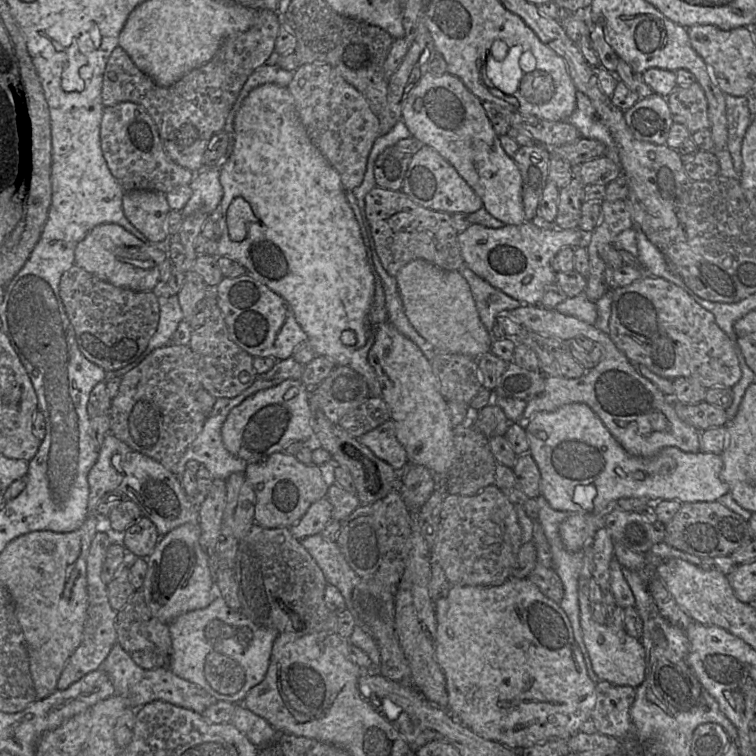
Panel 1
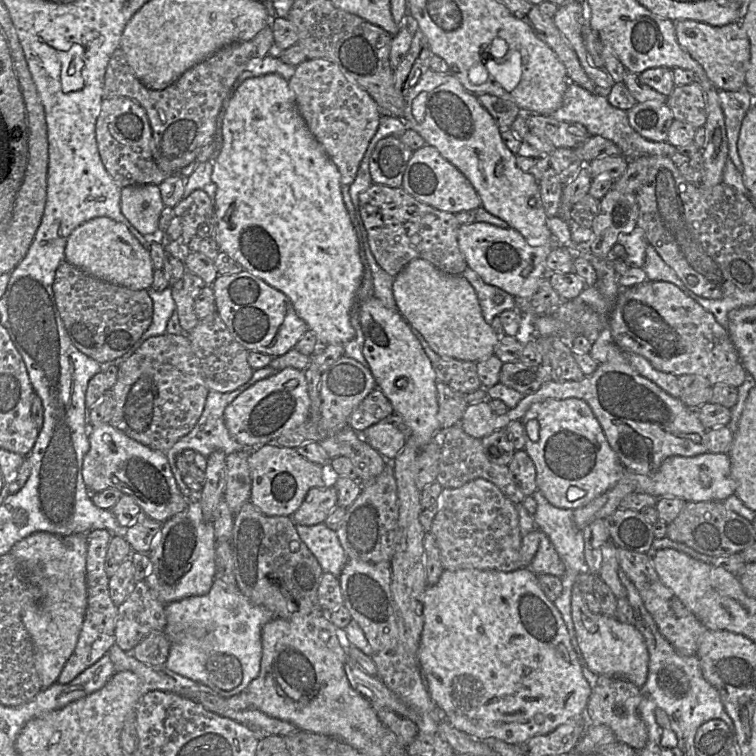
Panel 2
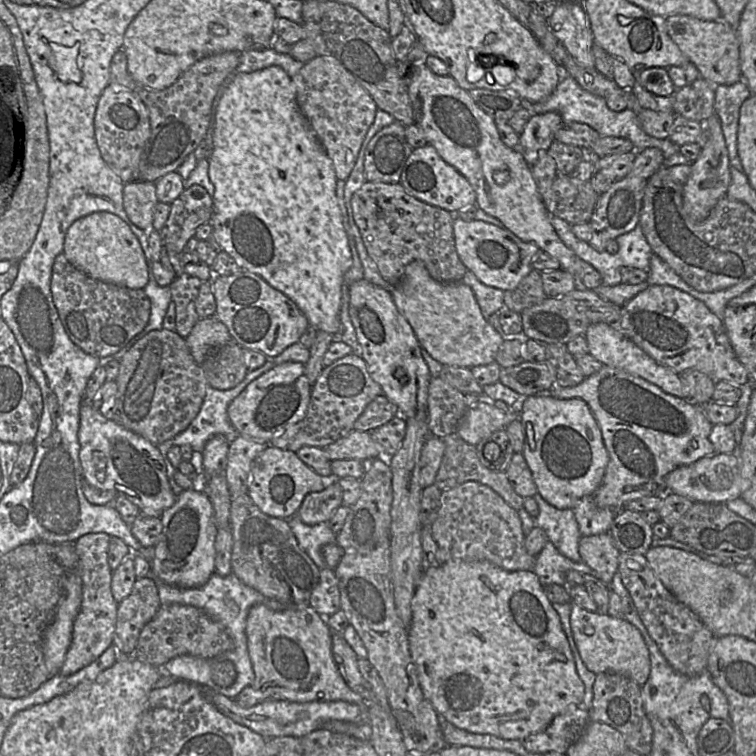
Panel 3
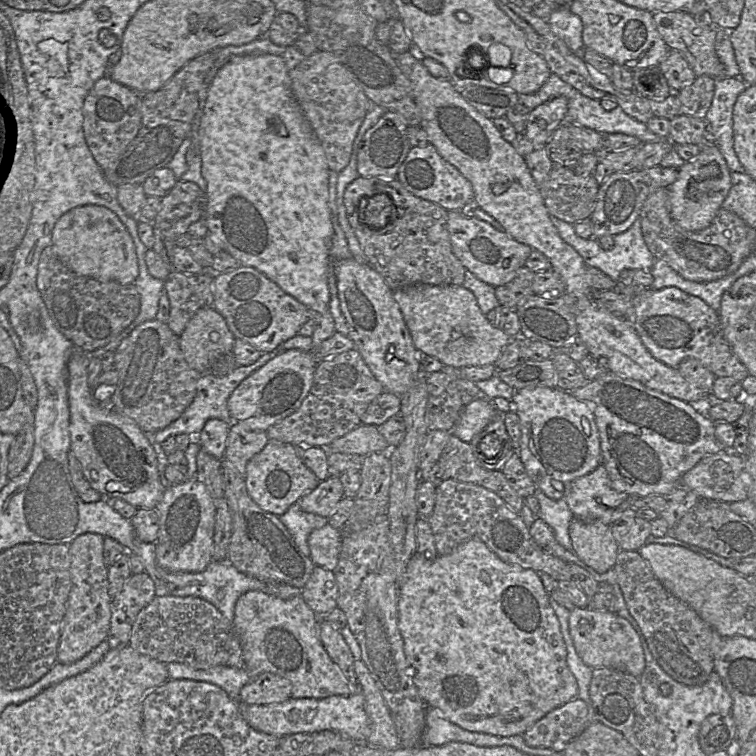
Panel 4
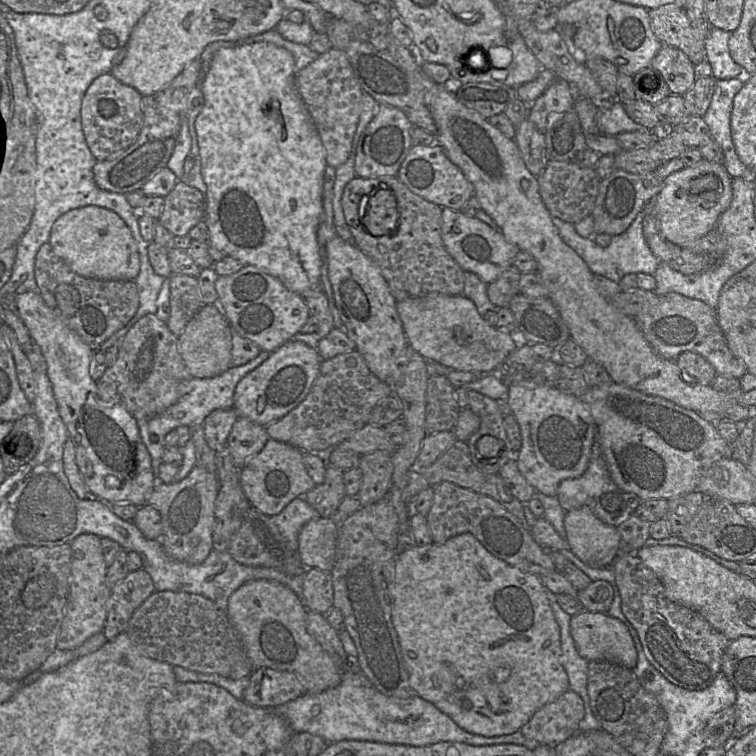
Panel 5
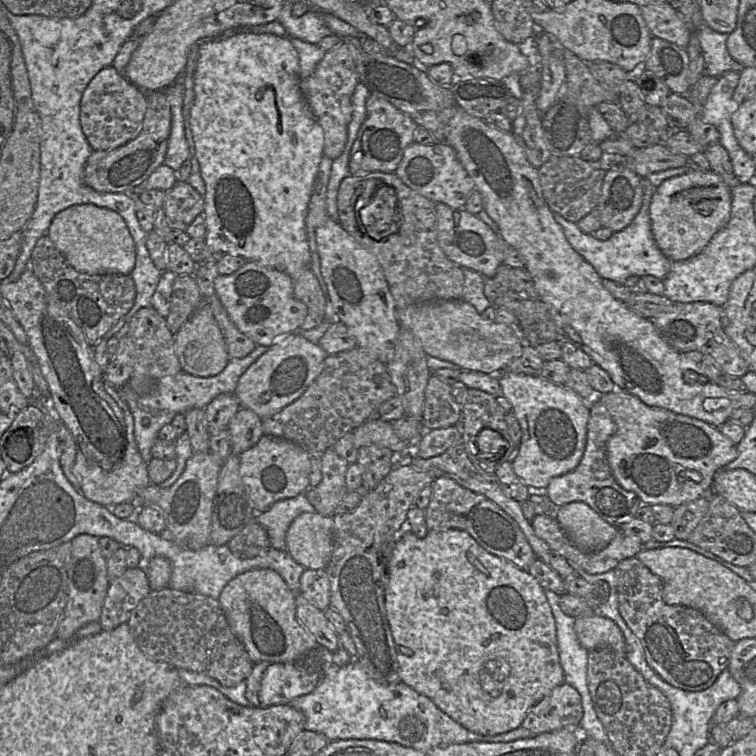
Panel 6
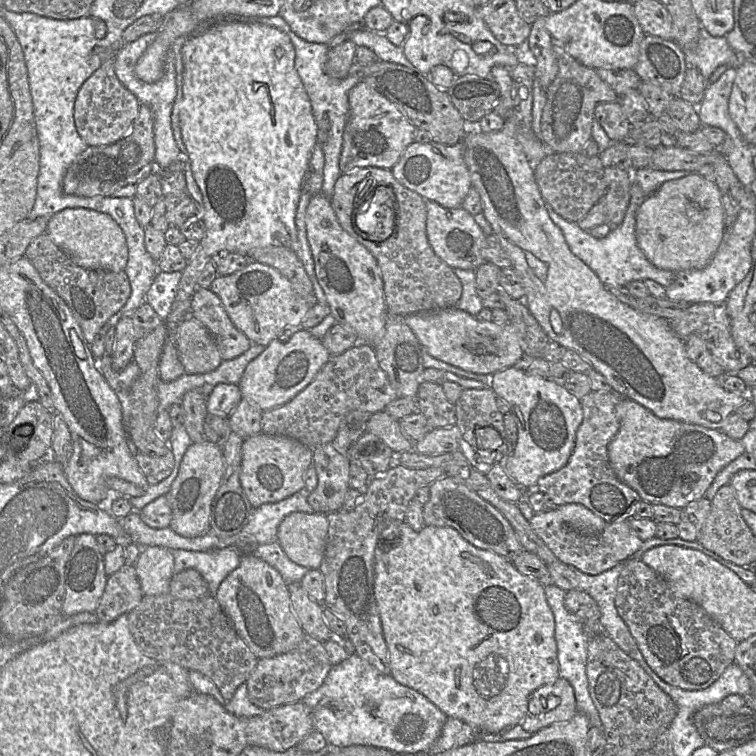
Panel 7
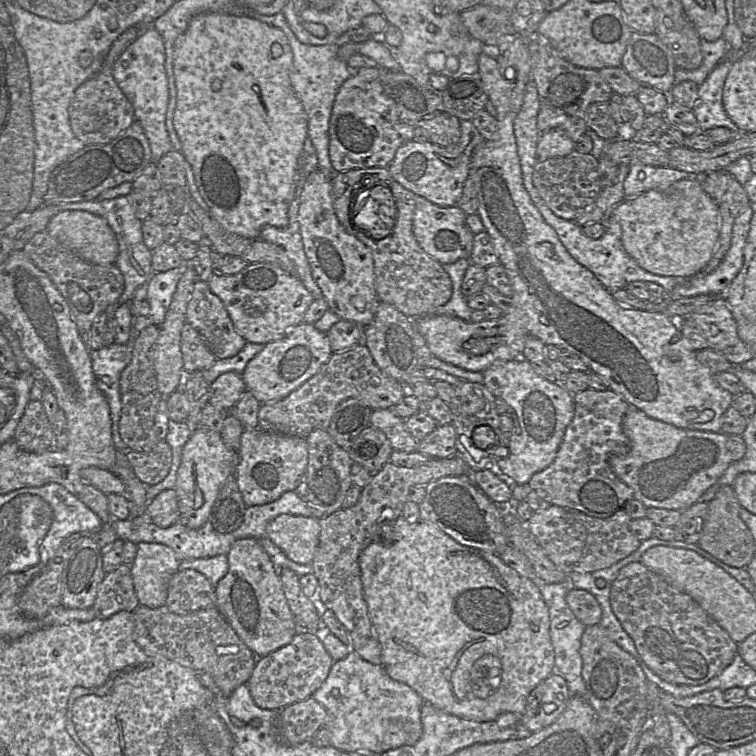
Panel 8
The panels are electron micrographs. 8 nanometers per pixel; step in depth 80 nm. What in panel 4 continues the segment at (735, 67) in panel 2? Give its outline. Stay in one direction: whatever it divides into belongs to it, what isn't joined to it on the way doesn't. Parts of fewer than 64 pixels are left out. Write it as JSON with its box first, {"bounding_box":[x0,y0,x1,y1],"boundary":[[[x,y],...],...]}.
{"bounding_box":[652,11,732,80],"boundary":[[[681,11],[656,12],[652,14],[656,30],[660,37],[670,50],[677,50],[684,57],[697,77],[705,75],[716,80],[732,78],[725,77],[724,65],[719,60],[715,50],[718,27],[711,24],[707,17],[695,17]]]}

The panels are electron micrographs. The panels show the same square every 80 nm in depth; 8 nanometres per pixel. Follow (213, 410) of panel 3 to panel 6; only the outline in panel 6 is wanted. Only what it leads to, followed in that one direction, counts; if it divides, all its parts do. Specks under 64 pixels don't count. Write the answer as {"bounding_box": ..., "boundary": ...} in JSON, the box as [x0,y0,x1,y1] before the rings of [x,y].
{"bounding_box":[138,345,268,440],"boundary":[[[256,345],[254,350],[247,356],[238,359],[230,360],[225,368],[217,375],[210,377],[198,377],[181,371],[175,375],[164,376],[160,378],[155,385],[155,388],[147,395],[138,398],[139,407],[153,408],[155,413],[150,415],[147,432],[153,435],[154,440],[158,439],[158,432],[166,425],[171,424],[175,415],[184,414],[189,409],[205,407],[217,396],[221,394],[233,394],[240,376],[254,363],[268,347]]]}

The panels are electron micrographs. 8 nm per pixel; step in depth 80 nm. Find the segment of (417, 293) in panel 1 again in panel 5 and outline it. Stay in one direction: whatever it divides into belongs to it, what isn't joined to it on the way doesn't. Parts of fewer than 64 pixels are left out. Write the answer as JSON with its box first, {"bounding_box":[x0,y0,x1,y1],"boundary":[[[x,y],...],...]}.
{"bounding_box":[396,292,519,374],"boundary":[[[433,292],[398,301],[396,309],[409,345],[424,358],[433,359],[453,370],[490,374],[518,346],[519,340],[514,340],[510,331],[502,331],[487,323],[479,314],[475,303],[463,294],[451,296]]]}

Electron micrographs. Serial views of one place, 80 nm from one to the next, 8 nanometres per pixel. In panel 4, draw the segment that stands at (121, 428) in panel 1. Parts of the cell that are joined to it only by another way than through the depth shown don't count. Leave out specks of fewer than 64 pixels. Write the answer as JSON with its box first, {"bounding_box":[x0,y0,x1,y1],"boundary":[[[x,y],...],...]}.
{"bounding_box":[112,319,203,433],"boundary":[[[155,319],[138,325],[115,352],[115,369],[119,380],[112,396],[112,411],[133,420],[143,432],[156,433],[178,419],[193,402],[197,382],[203,374],[189,367],[180,349],[177,336],[166,323]]]}

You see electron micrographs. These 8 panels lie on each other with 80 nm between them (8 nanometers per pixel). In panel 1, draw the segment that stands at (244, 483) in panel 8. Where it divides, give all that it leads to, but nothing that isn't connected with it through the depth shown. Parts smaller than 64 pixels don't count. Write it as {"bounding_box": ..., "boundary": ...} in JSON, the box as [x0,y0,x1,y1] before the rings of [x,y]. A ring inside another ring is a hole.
{"bounding_box":[245,451,329,528],"boundary":[[[283,451],[271,454],[264,462],[247,464],[245,476],[256,495],[255,523],[264,528],[291,528],[311,504],[327,496],[329,489],[319,465],[304,464],[295,455]],[[259,483],[264,483],[261,490]]]}

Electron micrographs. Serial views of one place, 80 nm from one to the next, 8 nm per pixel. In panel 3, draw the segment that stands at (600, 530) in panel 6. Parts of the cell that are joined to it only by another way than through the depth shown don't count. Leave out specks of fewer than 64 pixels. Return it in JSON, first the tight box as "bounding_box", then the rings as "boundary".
{"bounding_box":[579,532,620,587],"boundary":[[[608,532],[581,536],[579,540],[581,561],[598,574],[598,579],[609,587],[614,574],[618,571],[620,551],[616,548]]]}

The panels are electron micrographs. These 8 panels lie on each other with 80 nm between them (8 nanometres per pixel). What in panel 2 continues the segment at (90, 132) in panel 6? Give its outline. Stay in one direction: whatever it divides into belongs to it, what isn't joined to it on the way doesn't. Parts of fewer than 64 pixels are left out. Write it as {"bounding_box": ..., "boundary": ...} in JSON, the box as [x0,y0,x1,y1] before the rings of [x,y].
{"bounding_box":[96,97,175,187],"boundary":[[[127,97],[104,98],[96,122],[96,141],[102,163],[112,178],[122,187],[160,185],[175,173],[162,171],[155,163],[152,150],[152,129],[145,110]]]}

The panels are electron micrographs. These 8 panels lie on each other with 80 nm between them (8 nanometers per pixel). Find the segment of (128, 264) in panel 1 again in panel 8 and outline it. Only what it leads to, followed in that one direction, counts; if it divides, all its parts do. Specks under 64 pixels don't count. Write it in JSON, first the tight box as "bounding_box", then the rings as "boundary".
{"bounding_box":[46,210,119,265],"boundary":[[[64,210],[50,219],[46,231],[88,262],[99,265],[115,264],[119,253],[118,241],[107,221],[100,216],[82,210]]]}

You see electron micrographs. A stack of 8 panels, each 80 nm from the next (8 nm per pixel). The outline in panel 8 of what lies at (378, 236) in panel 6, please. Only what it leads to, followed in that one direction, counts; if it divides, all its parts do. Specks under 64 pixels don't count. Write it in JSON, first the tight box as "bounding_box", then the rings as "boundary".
{"bounding_box":[353,186,396,240],"boundary":[[[376,186],[371,191],[361,192],[353,208],[353,224],[356,229],[374,240],[380,240],[392,233],[396,223],[396,205],[388,187]]]}

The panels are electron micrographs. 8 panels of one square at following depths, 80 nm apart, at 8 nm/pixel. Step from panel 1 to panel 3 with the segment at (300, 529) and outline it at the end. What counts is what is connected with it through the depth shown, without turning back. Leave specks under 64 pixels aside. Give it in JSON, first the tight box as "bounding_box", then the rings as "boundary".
{"bounding_box":[296,482,342,525],"boundary":[[[337,482],[331,483],[320,492],[309,492],[304,497],[296,516],[309,525],[327,522],[342,504],[340,485]]]}

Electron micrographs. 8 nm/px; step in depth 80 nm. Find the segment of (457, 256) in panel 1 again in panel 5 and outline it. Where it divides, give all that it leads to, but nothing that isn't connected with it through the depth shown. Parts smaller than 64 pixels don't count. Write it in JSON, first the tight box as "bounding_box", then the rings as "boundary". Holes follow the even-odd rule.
{"bounding_box":[341,176,464,300],"boundary":[[[356,176],[344,187],[341,205],[345,222],[354,244],[380,269],[395,300],[422,297],[437,292],[444,295],[460,295],[464,290],[464,270],[445,248],[441,236],[442,207],[413,193],[397,176],[362,178]],[[380,189],[394,192],[399,212],[397,229],[388,235],[374,237],[359,222],[360,202],[363,196]]]}

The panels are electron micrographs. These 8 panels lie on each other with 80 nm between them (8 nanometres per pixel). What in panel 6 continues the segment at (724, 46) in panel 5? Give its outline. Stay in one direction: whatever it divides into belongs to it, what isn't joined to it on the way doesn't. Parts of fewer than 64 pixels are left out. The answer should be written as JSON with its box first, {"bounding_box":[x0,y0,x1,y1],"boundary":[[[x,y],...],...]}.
{"bounding_box":[695,23,744,77],"boundary":[[[705,23],[695,30],[704,58],[704,74],[720,77],[729,71],[741,72],[744,68],[727,49],[727,33],[719,33]]]}

